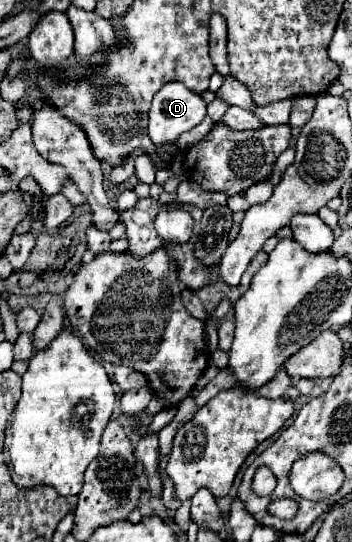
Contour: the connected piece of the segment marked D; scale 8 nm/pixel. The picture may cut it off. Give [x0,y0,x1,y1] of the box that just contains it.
[147,82,207,146]

